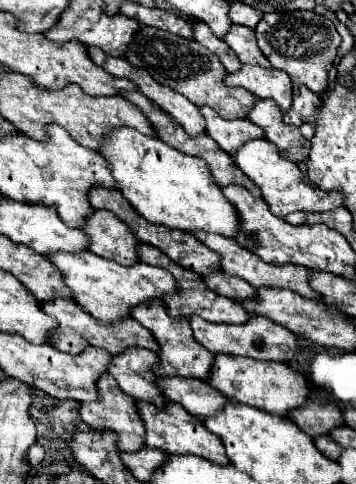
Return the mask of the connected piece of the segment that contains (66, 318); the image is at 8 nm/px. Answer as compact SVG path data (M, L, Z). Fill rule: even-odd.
M55 299L51 303L41 303L41 309L59 321L59 329L51 337L53 341L51 345L57 347L59 351L69 351L71 355L77 355L85 351L85 347L91 347L91 345L107 349L111 355L119 355L129 347L143 347L149 351L159 351L159 343L155 341L155 337L135 319L123 319L117 325L105 325L93 319L89 313L85 313L73 299Z

